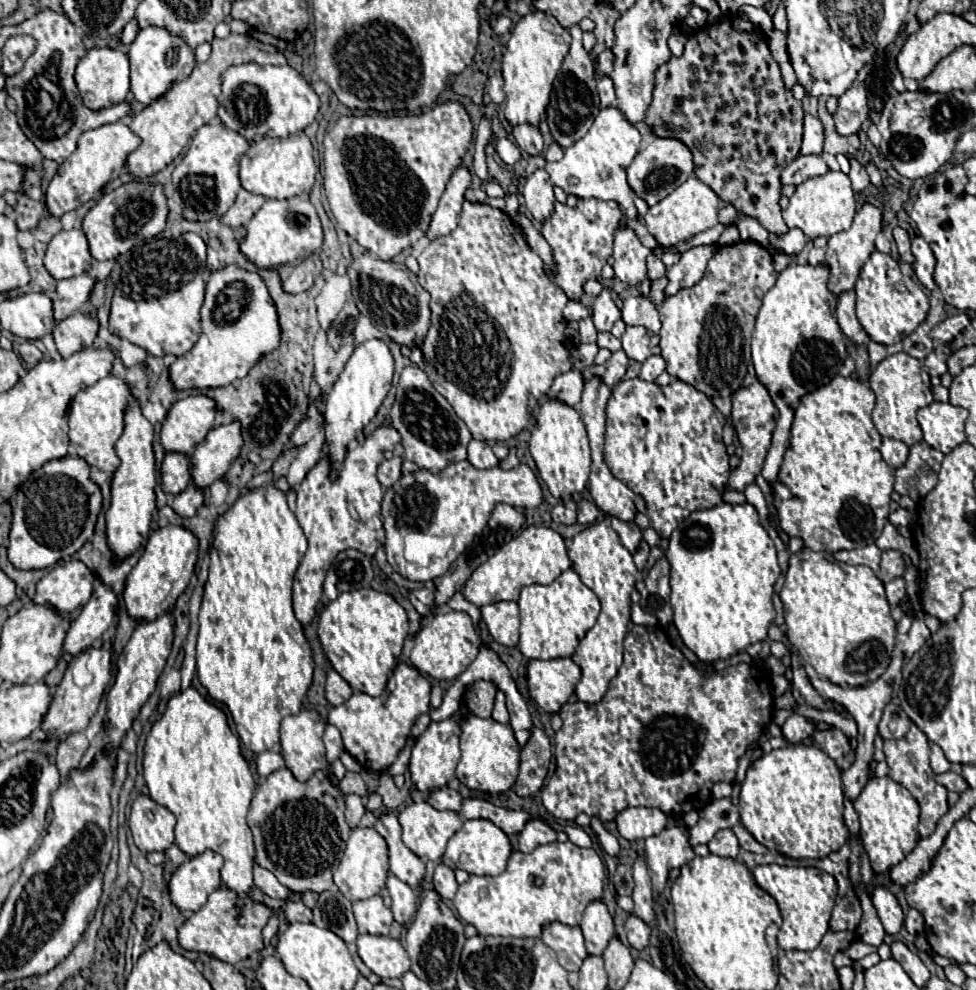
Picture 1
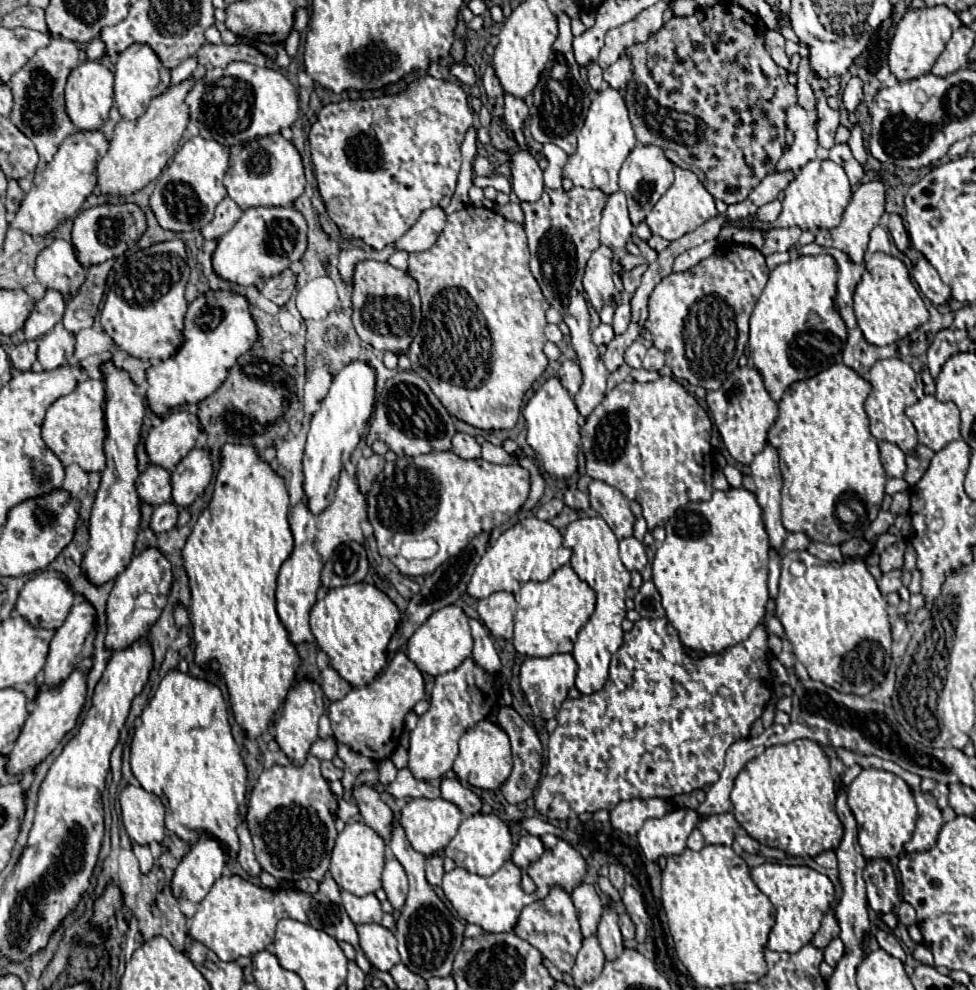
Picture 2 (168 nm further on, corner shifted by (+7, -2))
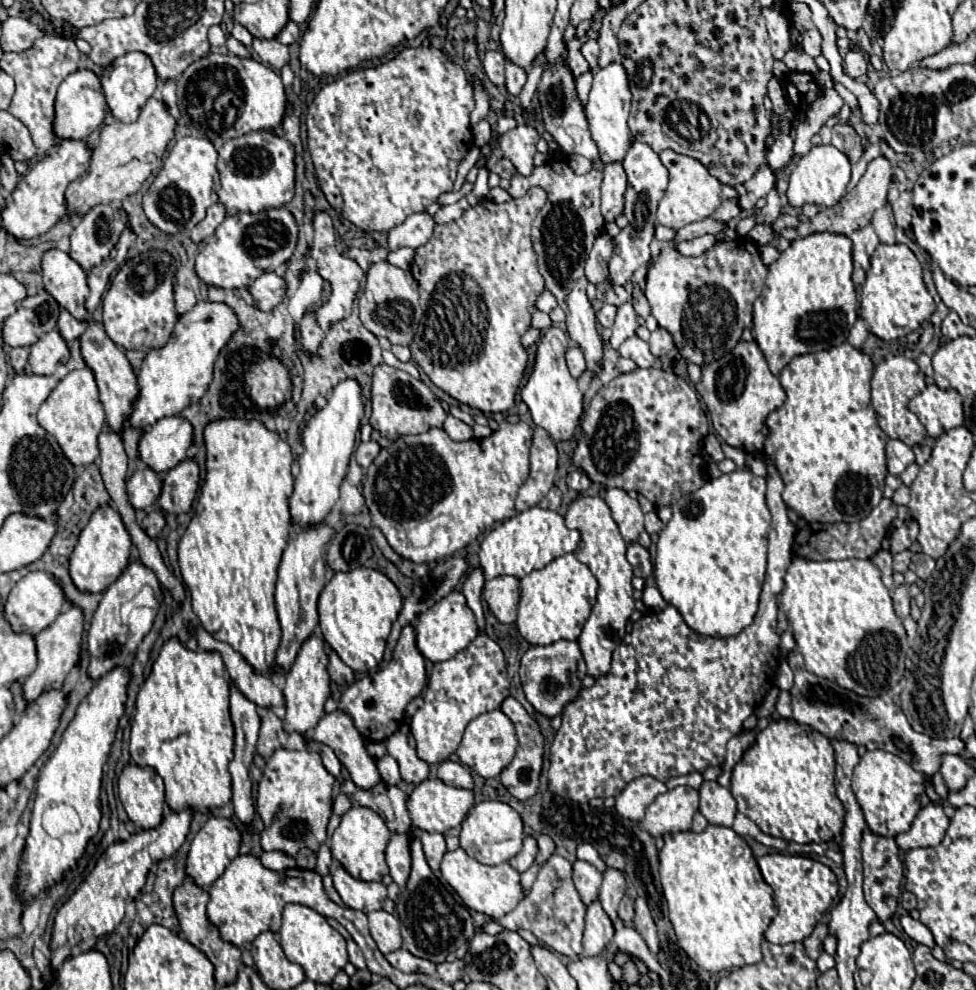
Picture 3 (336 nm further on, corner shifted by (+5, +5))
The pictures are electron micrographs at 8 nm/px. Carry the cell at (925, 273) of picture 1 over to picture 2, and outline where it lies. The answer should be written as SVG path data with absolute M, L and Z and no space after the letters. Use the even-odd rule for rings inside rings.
M921 258L921 260L915 264L913 278L917 280L921 292L923 292L935 306L943 306L943 304L949 304L949 302L951 302L951 290L949 290L949 286L941 282L937 270L935 270L925 258Z

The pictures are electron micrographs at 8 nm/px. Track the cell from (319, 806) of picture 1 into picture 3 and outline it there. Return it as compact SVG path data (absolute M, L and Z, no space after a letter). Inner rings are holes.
M277 749L267 761L257 787L257 813L265 823L261 831L263 851L281 851L293 859L303 847L317 853L327 841L327 823L333 813L333 783L335 777L323 767L319 753Z

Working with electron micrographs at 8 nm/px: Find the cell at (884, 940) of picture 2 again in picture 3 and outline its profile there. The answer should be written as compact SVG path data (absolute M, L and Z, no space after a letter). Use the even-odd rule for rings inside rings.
M867 829L863 835L863 841L861 841L861 851L863 851L863 869L865 869L865 881L863 881L865 901L875 911L877 921L885 923L887 919L893 917L893 913L897 909L897 899L901 895L903 863L899 859L899 847L897 847L895 839L881 839L879 835L873 835Z

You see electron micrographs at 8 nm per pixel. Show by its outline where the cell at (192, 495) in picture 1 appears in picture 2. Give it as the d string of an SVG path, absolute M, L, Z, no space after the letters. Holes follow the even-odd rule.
M167 502L167 504L161 504L153 510L153 516L151 516L151 530L155 534L159 532L167 532L171 530L173 526L177 524L177 506L173 502Z

